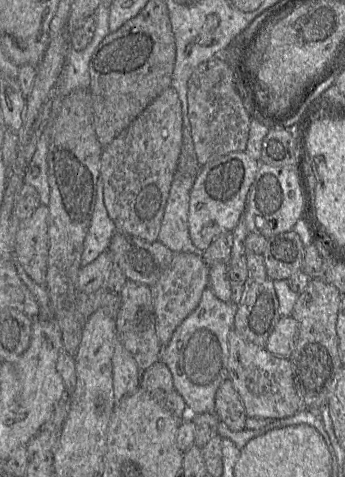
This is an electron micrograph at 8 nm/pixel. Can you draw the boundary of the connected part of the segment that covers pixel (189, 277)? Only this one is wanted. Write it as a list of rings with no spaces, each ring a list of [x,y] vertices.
[[[174,253],[169,268],[151,286],[156,334],[162,347],[169,343],[176,328],[199,305],[203,291],[209,287],[209,268],[201,254]]]

